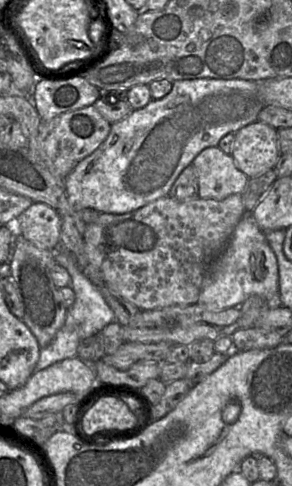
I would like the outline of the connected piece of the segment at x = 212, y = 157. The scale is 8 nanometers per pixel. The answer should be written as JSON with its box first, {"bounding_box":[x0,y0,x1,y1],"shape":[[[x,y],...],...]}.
{"bounding_box":[191,146,248,200],"shape":[[[217,146],[205,148],[191,164],[198,178],[198,196],[201,199],[223,200],[233,194],[242,194],[248,177],[241,172],[230,154],[225,154]]]}

